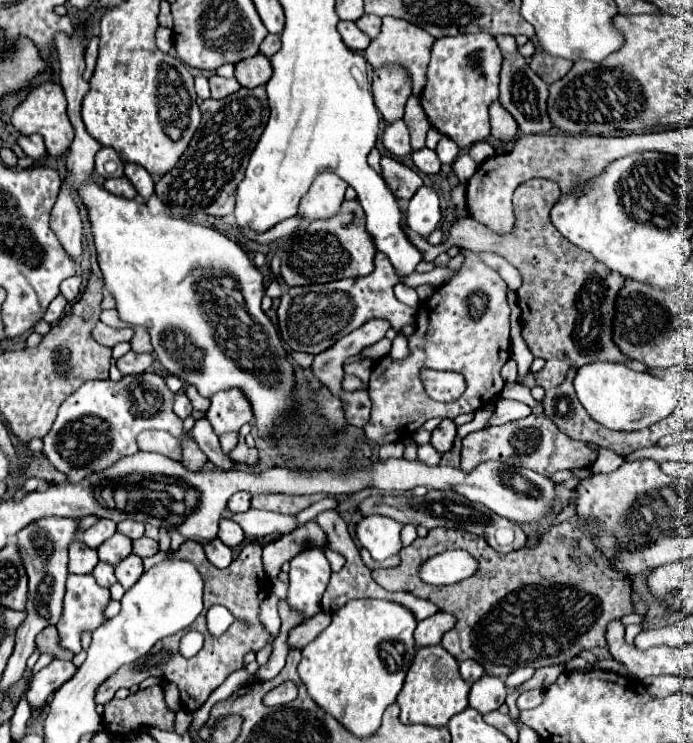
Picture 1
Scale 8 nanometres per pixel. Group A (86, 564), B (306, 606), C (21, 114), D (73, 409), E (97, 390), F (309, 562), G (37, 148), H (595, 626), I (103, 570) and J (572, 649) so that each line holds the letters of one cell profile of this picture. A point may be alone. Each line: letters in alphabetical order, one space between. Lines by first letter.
A
B F
C
D E
G
H J
I

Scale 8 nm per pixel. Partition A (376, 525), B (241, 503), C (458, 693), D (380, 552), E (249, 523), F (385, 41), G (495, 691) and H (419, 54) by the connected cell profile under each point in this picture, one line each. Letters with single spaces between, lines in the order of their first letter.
A D
B
C
E
F H
G

